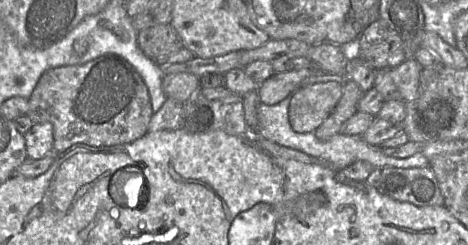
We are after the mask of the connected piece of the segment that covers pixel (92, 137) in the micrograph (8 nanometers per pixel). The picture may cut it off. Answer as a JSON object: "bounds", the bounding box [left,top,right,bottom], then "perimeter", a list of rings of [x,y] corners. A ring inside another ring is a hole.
{"bounds":[26,54,154,155],"perimeter":[[[106,54],[86,63],[63,65],[45,71],[28,99],[26,114],[33,124],[50,122],[53,125],[52,153],[58,155],[77,145],[107,147],[132,143],[148,132],[154,112],[142,78],[123,58]]]}

